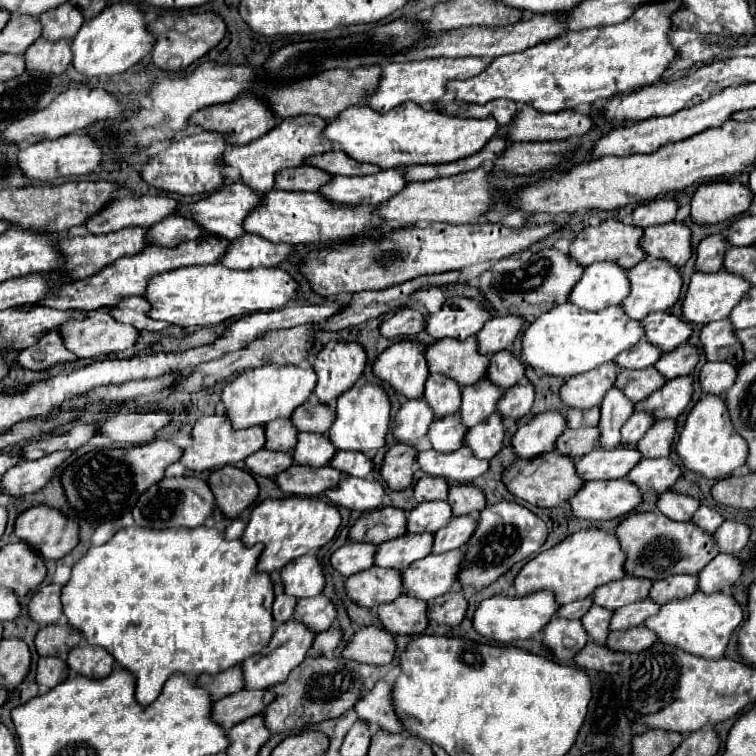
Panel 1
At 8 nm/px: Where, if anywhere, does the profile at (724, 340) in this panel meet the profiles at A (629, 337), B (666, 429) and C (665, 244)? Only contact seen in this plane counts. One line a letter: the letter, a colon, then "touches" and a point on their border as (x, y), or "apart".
A: apart
B: apart
C: apart

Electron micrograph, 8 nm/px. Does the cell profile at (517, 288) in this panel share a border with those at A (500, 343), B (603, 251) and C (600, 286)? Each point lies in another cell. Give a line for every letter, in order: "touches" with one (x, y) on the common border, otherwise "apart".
A: touches (509, 314)
B: touches (574, 260)
C: touches (574, 283)

